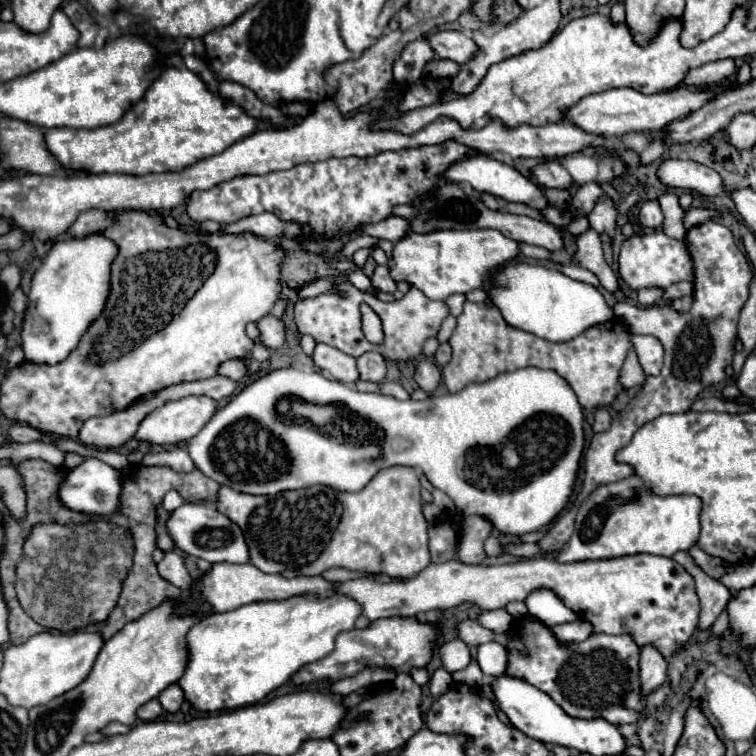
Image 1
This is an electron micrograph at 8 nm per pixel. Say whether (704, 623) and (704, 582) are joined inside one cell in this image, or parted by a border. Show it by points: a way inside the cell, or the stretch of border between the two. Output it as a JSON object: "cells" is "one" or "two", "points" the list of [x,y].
{"cells":"one","points":[[708,603]]}

